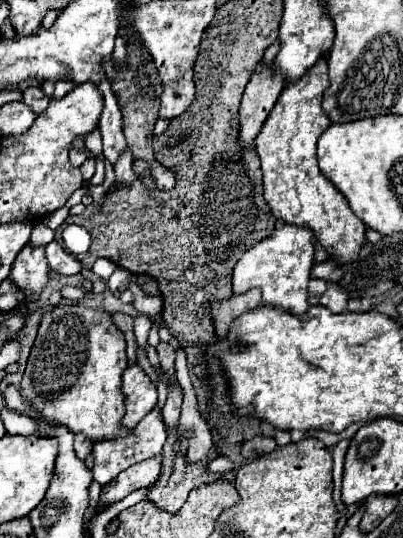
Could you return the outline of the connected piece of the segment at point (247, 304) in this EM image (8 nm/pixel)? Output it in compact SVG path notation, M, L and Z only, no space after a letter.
M252 288L246 294L240 296L232 296L226 302L218 302L212 306L212 318L214 318L214 326L216 326L216 334L220 340L226 340L230 334L230 326L232 322L242 316L244 312L254 310L256 306L260 306L260 290Z

